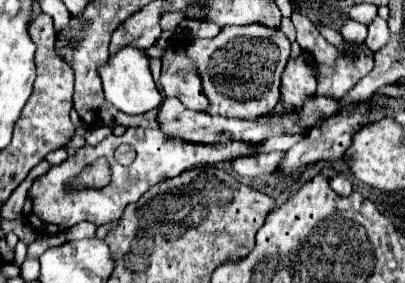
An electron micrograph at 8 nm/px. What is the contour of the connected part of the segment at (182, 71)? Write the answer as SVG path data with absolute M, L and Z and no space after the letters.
M165 49L161 57L161 93L163 97L177 97L187 109L207 111L207 97L201 87L201 77L195 65L185 55L185 49Z

